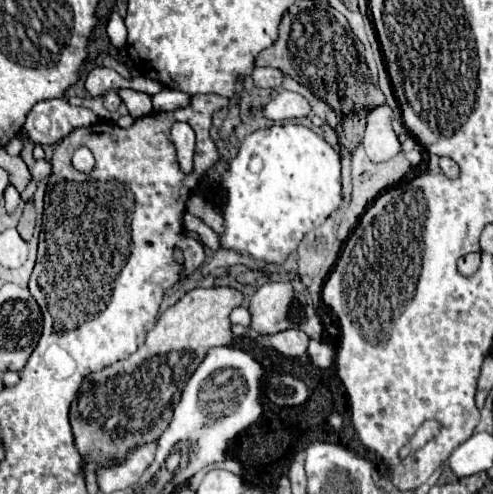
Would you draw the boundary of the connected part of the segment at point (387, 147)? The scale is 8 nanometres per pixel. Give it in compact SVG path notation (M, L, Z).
M378 105L368 113L364 131L364 149L372 161L388 161L400 153L400 141L392 131L392 109Z

